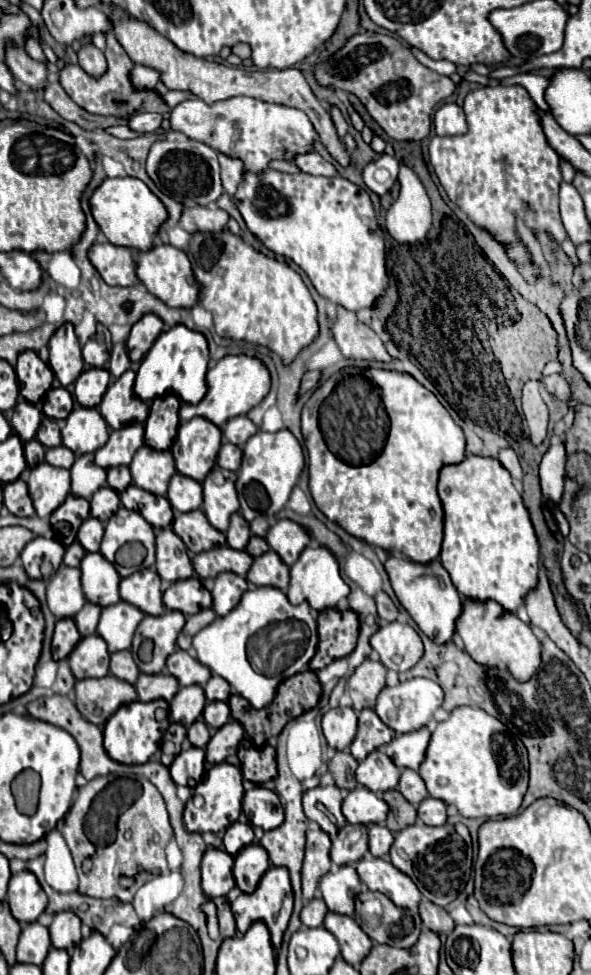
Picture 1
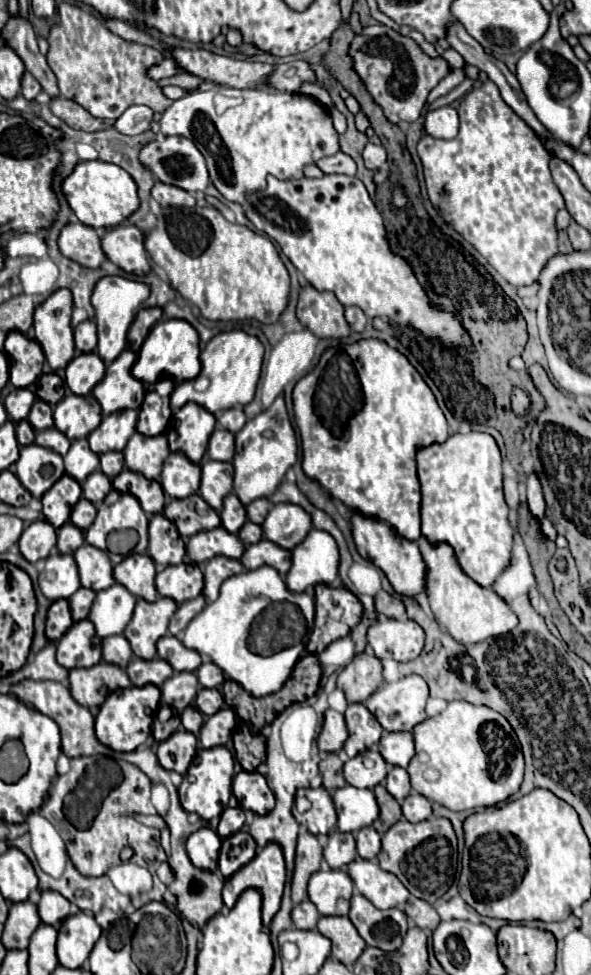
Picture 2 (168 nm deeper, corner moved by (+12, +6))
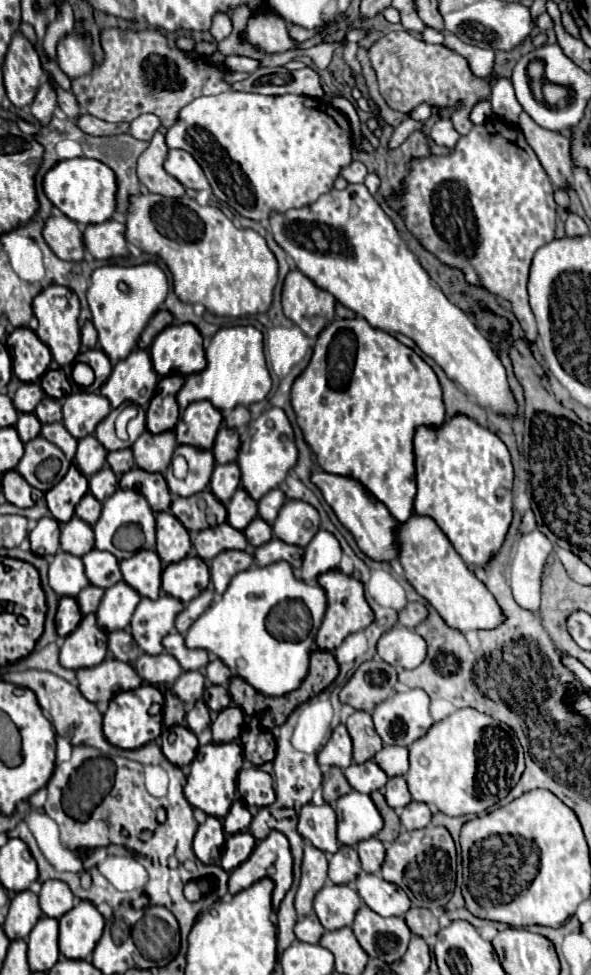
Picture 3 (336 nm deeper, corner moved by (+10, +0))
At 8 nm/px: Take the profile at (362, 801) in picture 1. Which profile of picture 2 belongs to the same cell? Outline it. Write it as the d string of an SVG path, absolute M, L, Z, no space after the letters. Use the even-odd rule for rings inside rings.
M347 784L333 794L333 802L339 816L337 826L341 832L357 832L365 826L371 826L379 816L373 790L359 790Z

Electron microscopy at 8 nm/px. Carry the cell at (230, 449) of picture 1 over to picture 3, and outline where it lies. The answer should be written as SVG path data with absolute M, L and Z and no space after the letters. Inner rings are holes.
M223 426L217 432L215 438L215 446L213 446L213 456L217 460L217 464L227 464L227 462L235 462L237 454L239 454L239 434L233 428Z

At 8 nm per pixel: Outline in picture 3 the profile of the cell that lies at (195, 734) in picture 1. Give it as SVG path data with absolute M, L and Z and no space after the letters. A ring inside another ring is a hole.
M197 700L195 706L187 712L187 726L189 726L195 734L199 734L199 732L203 732L209 724L211 724L211 710L207 708L205 700Z

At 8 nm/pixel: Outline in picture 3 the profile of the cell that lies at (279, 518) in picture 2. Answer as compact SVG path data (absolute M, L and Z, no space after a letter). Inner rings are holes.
M287 500L273 522L273 534L287 542L305 548L319 530L319 512L303 500Z

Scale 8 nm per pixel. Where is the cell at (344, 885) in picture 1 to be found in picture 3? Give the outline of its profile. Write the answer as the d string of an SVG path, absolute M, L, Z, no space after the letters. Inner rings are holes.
M327 884L315 896L315 914L325 930L339 930L343 926L351 926L359 908L361 898L351 886Z

